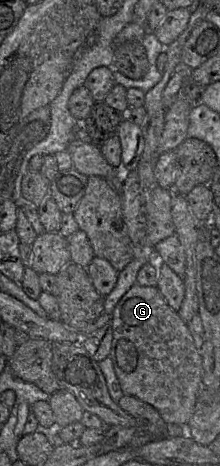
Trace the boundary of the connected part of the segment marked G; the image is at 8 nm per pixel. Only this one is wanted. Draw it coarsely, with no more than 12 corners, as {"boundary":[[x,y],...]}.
{"boundary":[[157,286],[117,303],[109,357],[124,395],[187,425],[203,377]]}

